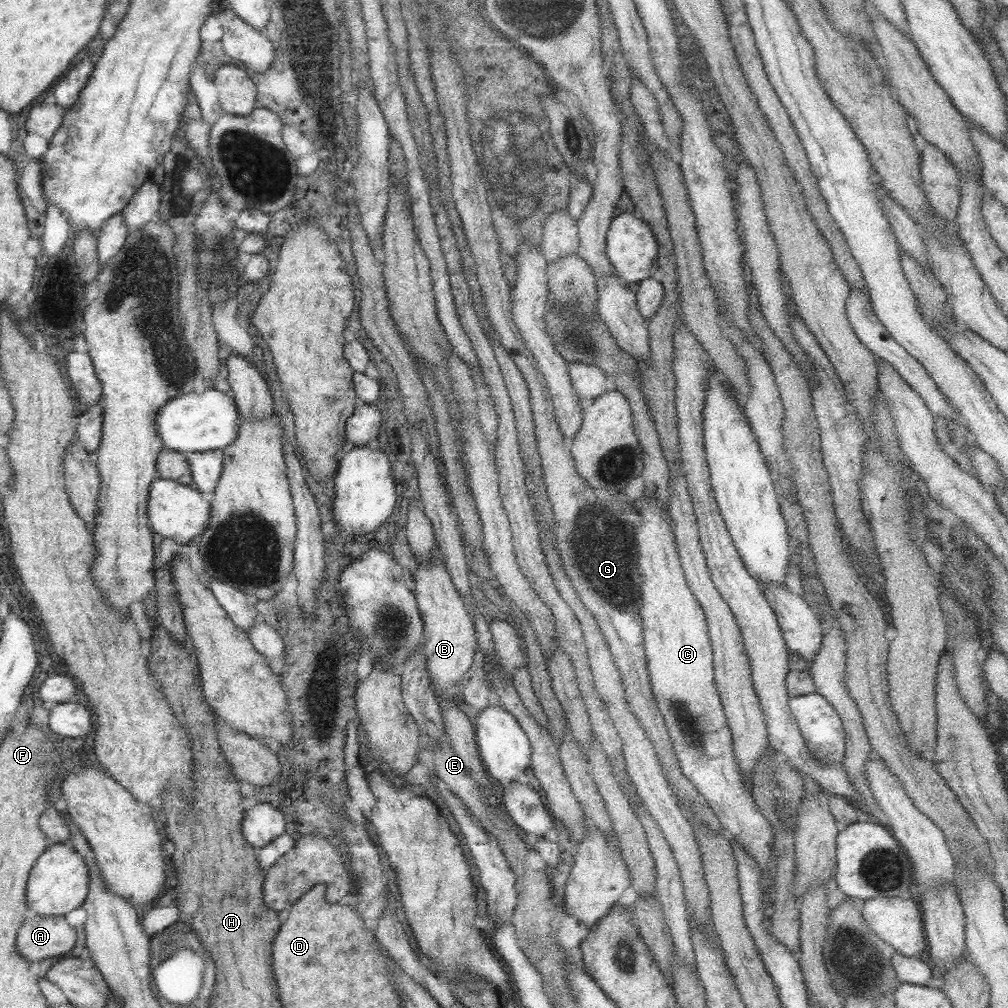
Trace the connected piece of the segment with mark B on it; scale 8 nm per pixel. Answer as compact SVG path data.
M409 503L406 512L405 538L415 561L418 563L417 573L413 581L413 594L416 600L416 605L421 617L423 629L423 644L422 654L424 655L425 670L430 678L432 691L440 698L446 698L448 702L452 702L457 695L457 682L471 666L473 653L476 650L476 636L472 621L472 616L468 613L464 602L461 600L460 594L457 594L453 583L450 581L449 575L445 570L444 563L438 555L434 534L432 533L431 523L423 514L423 511L416 507L413 503Z

